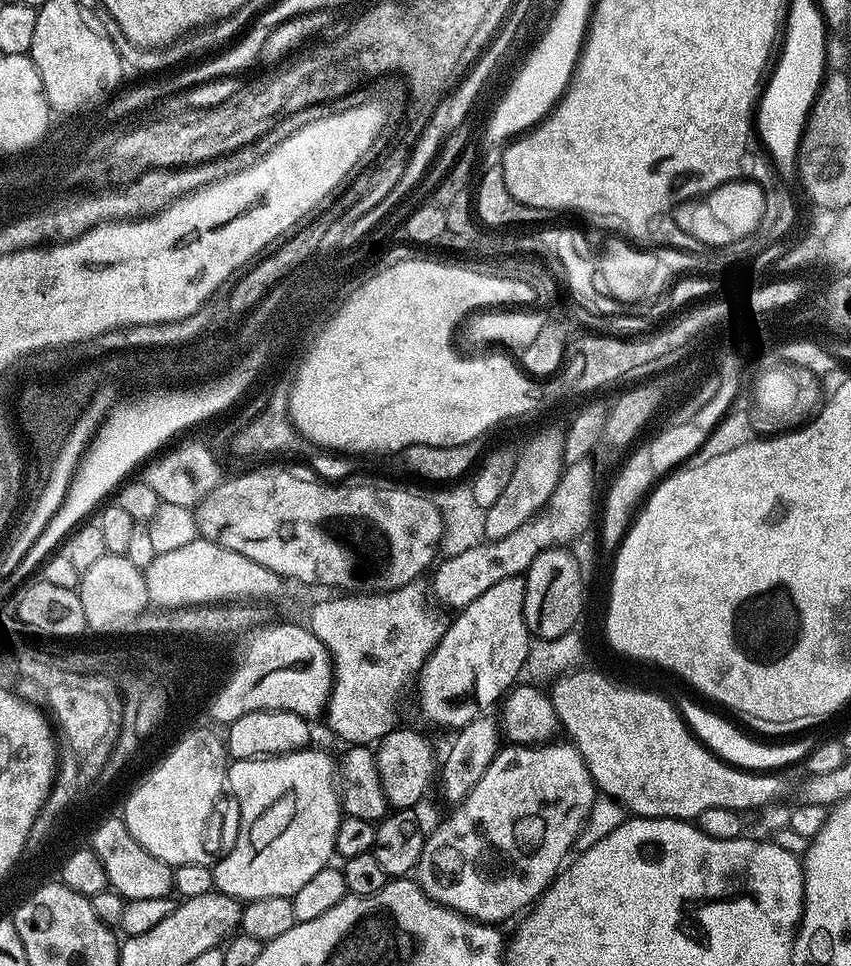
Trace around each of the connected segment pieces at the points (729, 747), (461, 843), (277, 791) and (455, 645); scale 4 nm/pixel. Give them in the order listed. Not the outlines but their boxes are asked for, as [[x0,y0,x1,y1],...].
[[678,701,817,771],[414,742,598,926],[212,746,342,902],[414,576,530,730]]

